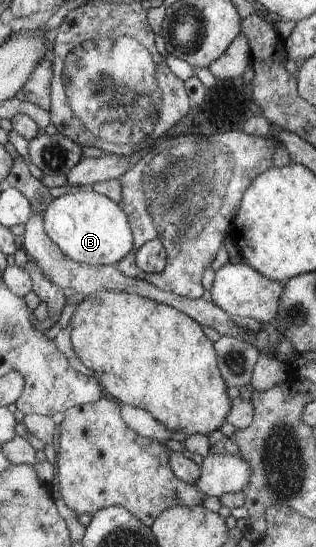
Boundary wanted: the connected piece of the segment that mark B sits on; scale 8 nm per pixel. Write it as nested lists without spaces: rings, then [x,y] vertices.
[[[91,188],[55,198],[42,214],[47,237],[77,265],[117,265],[134,250],[132,231],[117,203]]]

